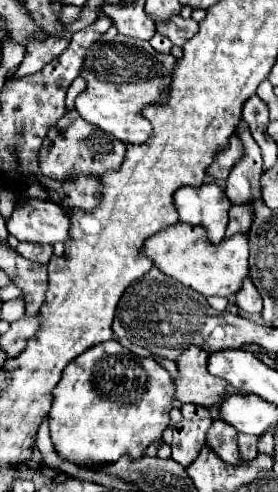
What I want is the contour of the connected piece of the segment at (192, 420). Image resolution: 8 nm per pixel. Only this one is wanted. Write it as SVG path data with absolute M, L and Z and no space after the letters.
M183 404L181 412L183 412L183 420L173 430L171 458L187 468L201 452L205 444L207 428L213 422L213 418L207 408L201 408L197 404Z

